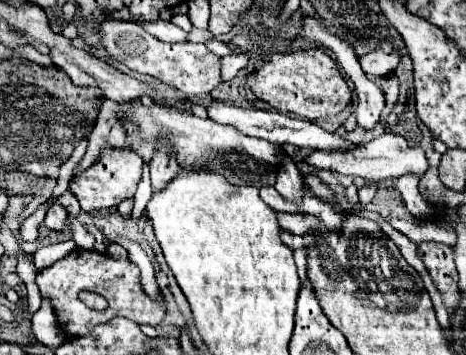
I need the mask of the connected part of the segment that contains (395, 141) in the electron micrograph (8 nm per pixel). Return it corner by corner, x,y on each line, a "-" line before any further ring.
383,133
381,137
351,147
351,149
337,149
337,151
313,151
307,157
309,165
317,167
317,169
329,169
329,171
337,171
341,175
351,175
351,177
365,177
365,179
389,179
389,177
401,177
405,173
415,173
415,175
423,175
427,171
427,157
423,147
409,147
407,141
399,135
391,135
391,133

